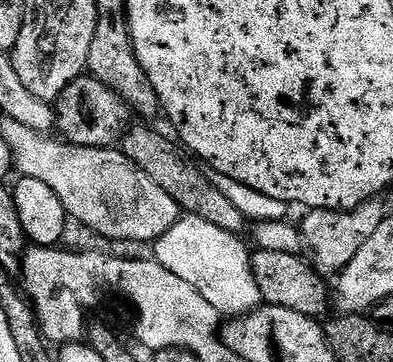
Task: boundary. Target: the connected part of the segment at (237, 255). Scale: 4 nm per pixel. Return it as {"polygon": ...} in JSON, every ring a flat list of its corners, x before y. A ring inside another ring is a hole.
{"polygon":[[186,214,179,217,178,222,172,224,168,232,164,232,158,241,153,243,152,257,161,266,168,268,168,272,180,276,180,280,188,280,188,284,192,284,192,288,196,288,196,292,200,292,200,296,204,296,204,300,208,300,208,304,212,304,212,308,216,308,220,316,241,316,263,305,260,290,256,288,256,276,252,276,251,251,246,250,242,240,237,234,229,234,222,228,216,228,216,224,208,224,208,220]]}

